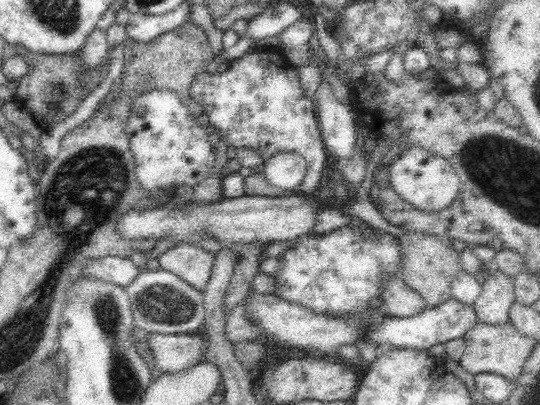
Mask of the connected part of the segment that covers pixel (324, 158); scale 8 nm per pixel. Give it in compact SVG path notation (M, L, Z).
M257 48L234 59L224 72L197 74L190 94L203 106L206 123L212 131L225 135L228 146L249 147L264 160L284 151L301 154L306 159L308 171L298 191L313 196L315 189L324 182L329 153L317 125L313 98L305 96L301 80L292 64L277 50Z

